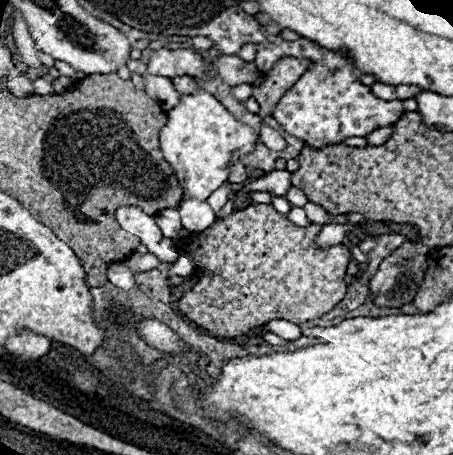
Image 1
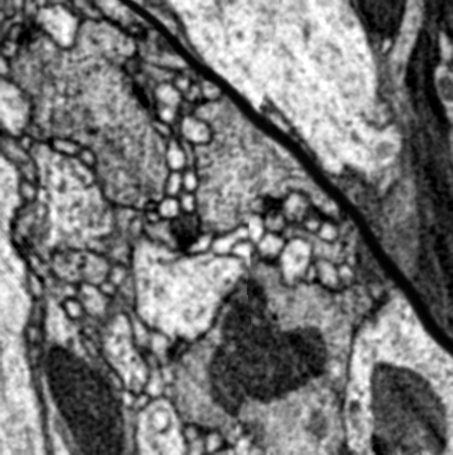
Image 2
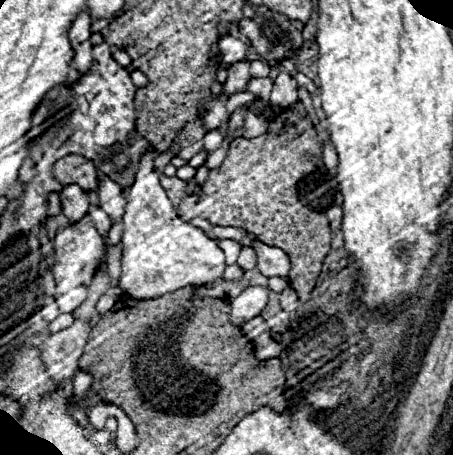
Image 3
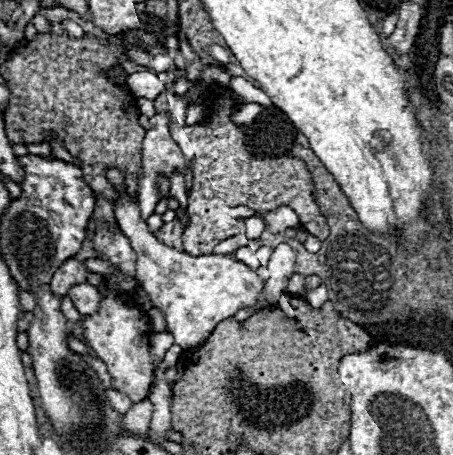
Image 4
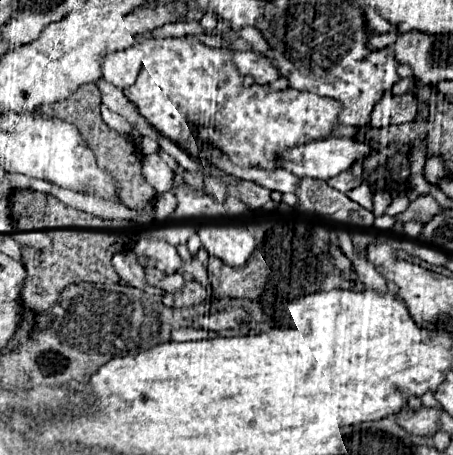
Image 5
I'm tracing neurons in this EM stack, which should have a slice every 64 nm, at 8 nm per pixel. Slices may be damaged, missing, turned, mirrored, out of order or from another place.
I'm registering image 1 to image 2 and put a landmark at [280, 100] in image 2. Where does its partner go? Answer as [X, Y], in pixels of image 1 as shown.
[307, 354]

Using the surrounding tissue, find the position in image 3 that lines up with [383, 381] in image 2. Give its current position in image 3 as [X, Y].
[256, 454]

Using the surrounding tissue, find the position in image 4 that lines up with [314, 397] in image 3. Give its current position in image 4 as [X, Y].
[383, 312]

